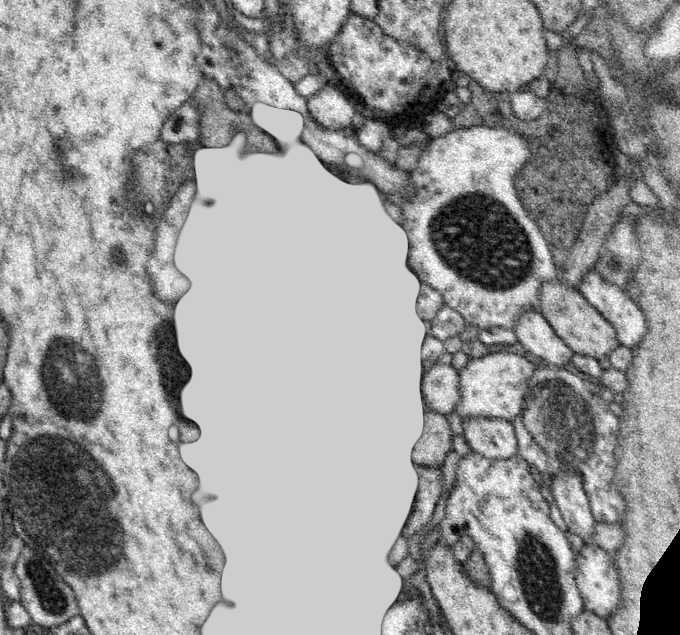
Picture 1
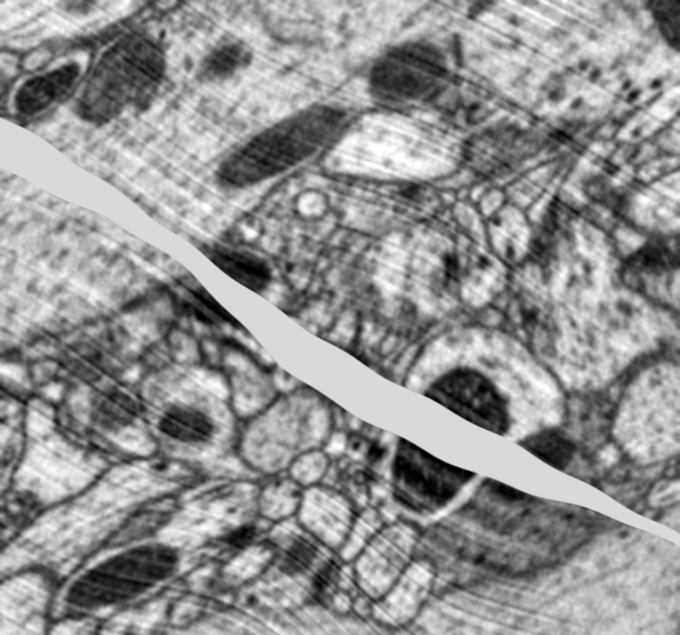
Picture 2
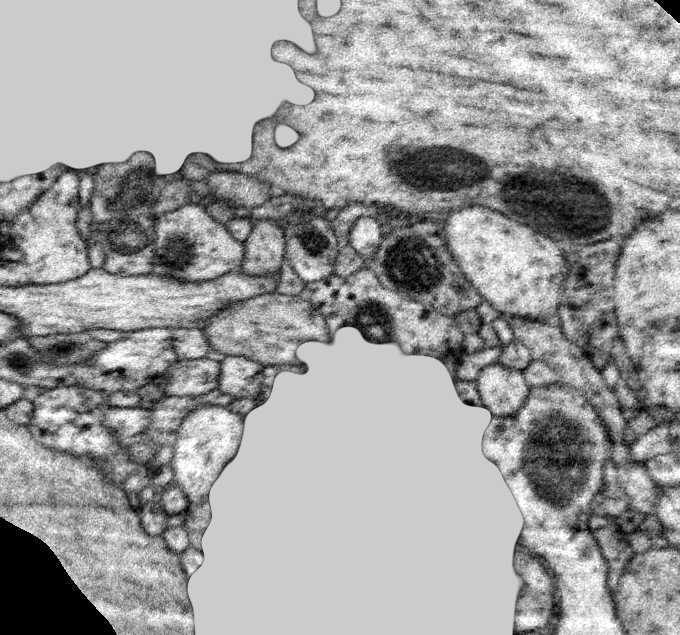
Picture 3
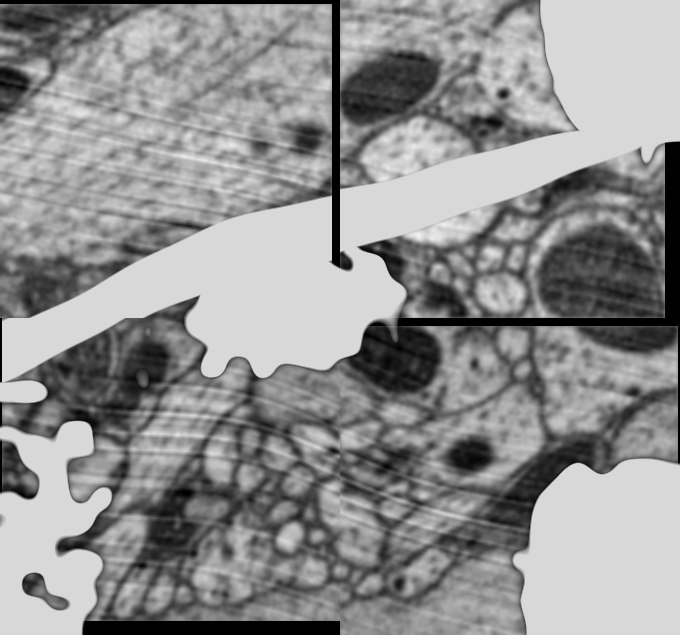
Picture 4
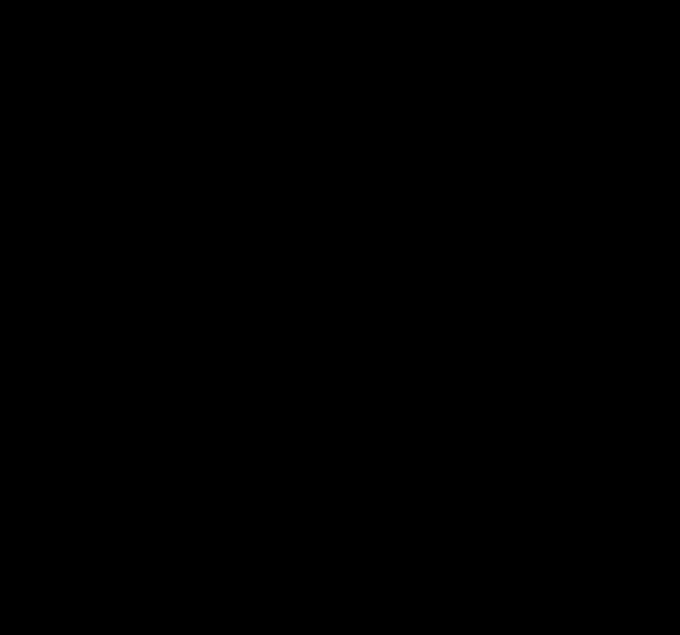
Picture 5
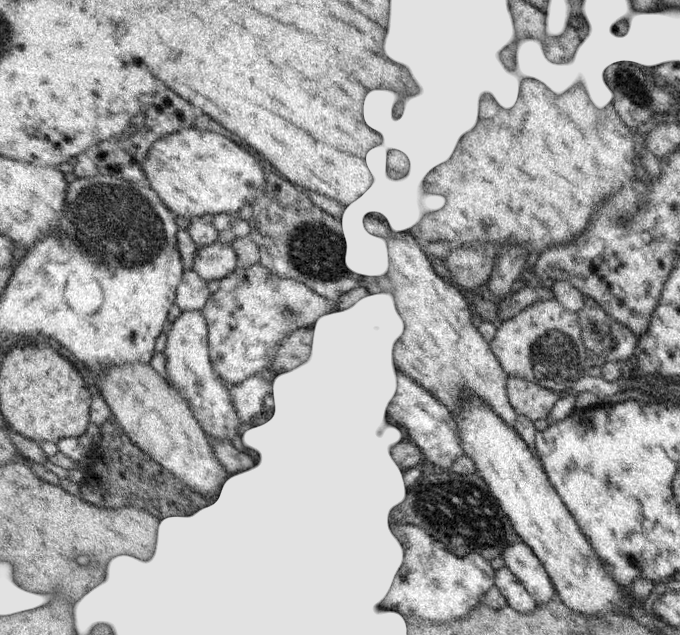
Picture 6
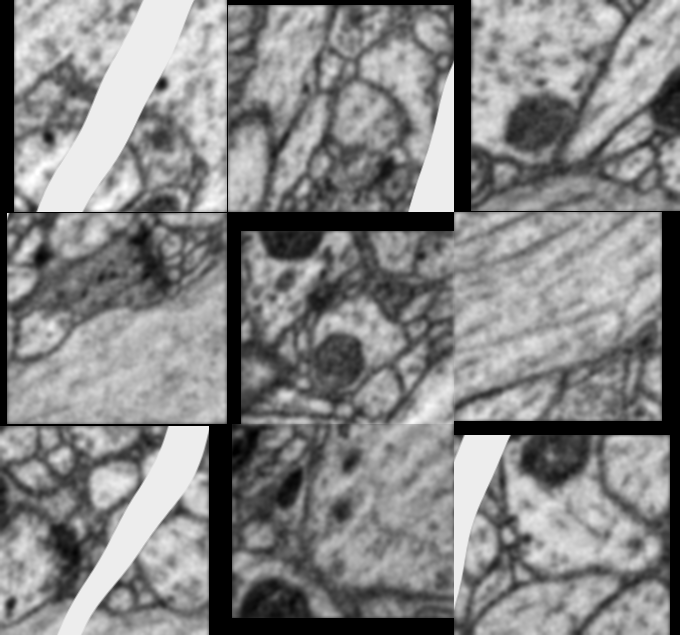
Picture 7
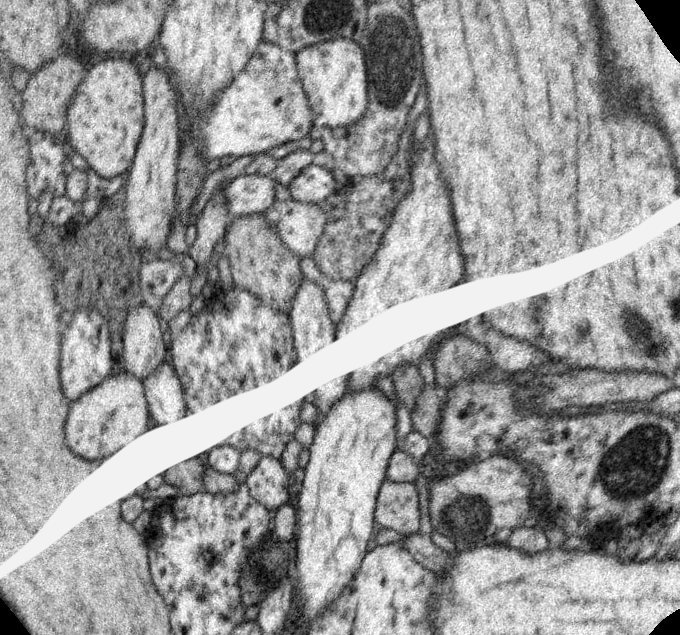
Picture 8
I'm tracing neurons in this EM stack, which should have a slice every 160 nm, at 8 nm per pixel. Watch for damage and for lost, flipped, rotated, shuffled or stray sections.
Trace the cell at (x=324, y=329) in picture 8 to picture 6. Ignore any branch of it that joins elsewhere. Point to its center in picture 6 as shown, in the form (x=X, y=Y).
(x=431, y=427)

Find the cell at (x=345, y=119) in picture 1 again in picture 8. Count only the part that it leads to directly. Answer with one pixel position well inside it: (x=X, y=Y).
(x=313, y=184)

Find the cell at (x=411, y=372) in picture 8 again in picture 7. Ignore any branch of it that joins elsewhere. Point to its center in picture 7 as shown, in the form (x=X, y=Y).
(x=447, y=305)

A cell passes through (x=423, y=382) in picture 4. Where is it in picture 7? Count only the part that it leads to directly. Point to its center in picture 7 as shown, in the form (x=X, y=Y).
(x=401, y=67)

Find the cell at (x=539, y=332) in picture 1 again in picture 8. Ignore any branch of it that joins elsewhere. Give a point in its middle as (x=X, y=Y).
(x=142, y=349)

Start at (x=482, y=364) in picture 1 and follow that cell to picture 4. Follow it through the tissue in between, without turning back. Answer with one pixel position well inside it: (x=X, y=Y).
(x=347, y=529)

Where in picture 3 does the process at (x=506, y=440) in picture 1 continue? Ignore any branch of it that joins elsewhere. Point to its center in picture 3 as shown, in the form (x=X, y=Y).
(x=193, y=377)

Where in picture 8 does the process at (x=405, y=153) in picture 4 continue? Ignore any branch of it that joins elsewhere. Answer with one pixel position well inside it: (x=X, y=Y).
(x=332, y=74)

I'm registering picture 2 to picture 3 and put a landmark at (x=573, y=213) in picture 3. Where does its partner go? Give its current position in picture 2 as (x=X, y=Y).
(x=427, y=75)

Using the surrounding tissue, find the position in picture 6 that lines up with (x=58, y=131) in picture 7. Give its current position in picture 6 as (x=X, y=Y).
(x=170, y=137)

